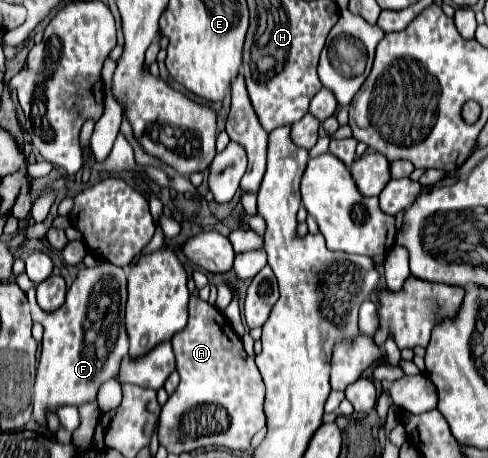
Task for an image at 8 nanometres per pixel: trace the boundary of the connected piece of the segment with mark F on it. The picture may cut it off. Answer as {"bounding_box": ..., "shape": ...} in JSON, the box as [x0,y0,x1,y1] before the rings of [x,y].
{"bounding_box":[26,262,129,426],"shape":[[[107,262],[79,270],[67,290],[65,304],[55,312],[43,312],[37,306],[35,291],[31,288],[26,292],[32,320],[43,326],[41,358],[33,388],[33,420],[45,426],[45,410],[95,400],[99,386],[117,374],[121,358],[129,352],[125,332],[127,274]]]}

